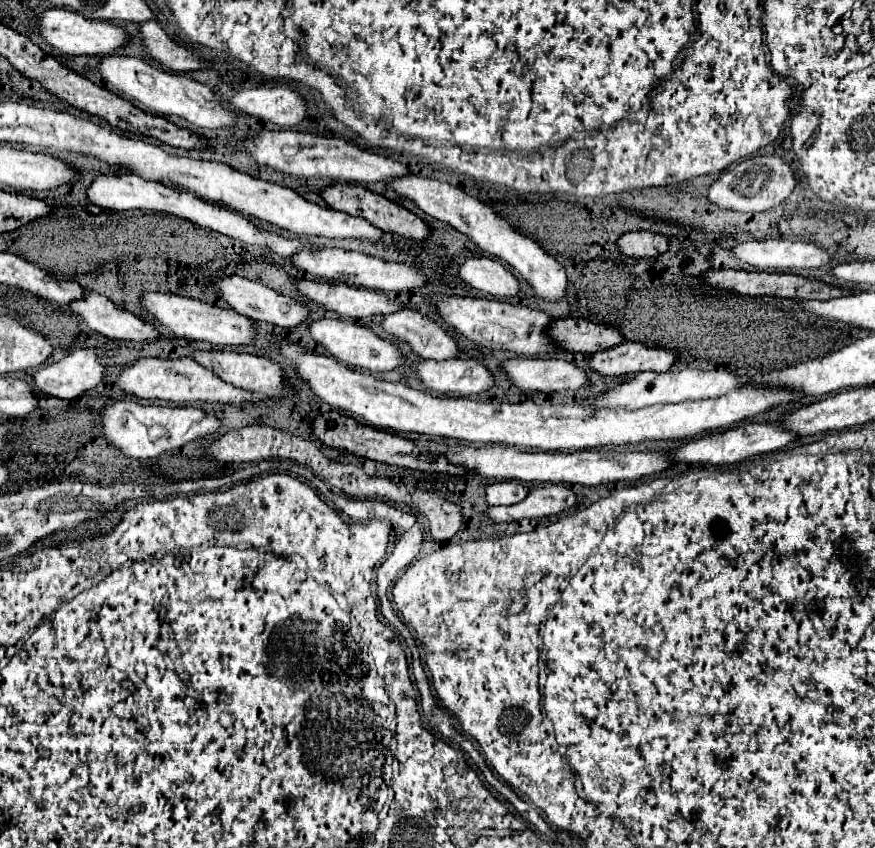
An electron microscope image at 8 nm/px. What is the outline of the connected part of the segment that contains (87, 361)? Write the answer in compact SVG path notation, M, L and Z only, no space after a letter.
M80 349L64 357L60 363L40 367L34 385L46 395L60 399L76 399L104 381L106 369L92 349Z

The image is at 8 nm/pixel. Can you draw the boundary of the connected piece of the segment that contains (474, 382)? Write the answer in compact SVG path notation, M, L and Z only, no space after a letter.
M422 359L414 365L414 373L436 395L470 397L494 387L494 375L476 359Z

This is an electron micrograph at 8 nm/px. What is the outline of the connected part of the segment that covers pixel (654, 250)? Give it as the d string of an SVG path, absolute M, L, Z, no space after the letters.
M632 231L618 239L618 247L624 255L632 257L654 257L668 251L668 239L652 231Z

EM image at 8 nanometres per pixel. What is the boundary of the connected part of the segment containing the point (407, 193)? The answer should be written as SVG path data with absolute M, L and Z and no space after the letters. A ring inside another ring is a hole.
M416 175L394 179L392 189L398 195L414 201L430 217L440 219L440 221L452 225L454 229L458 229L460 233L468 235L482 251L488 251L488 253L500 257L502 261L510 263L534 287L538 297L542 297L546 301L558 301L558 299L564 297L566 275L564 275L564 269L560 267L560 263L552 255L548 255L536 241L522 235L520 231L516 231L490 205L484 205L476 197L470 197L468 193L464 193L458 187L452 187L450 183L442 183L442 181L434 181L434 179L422 179L422 177L416 177Z

